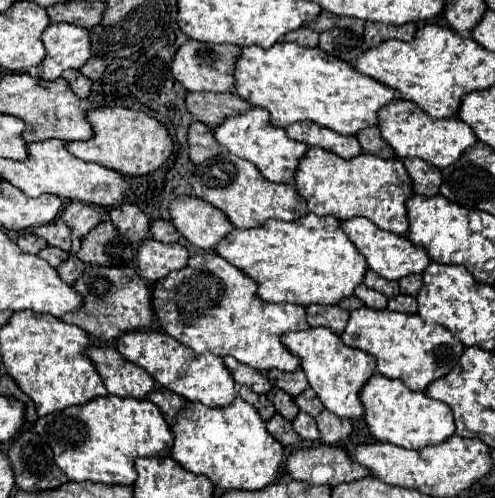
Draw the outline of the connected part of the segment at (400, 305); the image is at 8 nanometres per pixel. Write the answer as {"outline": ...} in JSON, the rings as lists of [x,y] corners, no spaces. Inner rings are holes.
{"outline":[[[399,294],[395,298],[389,298],[389,304],[387,304],[389,310],[395,310],[395,312],[417,312],[417,300],[413,296],[407,296],[407,294]]]}

